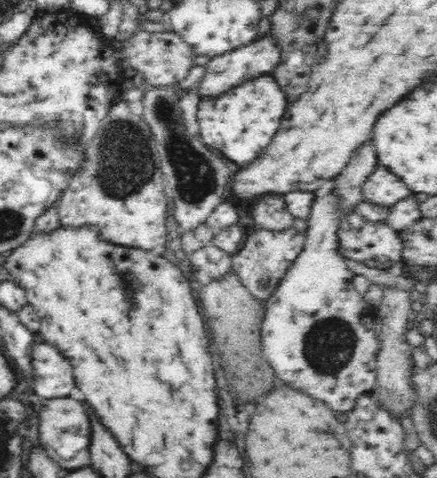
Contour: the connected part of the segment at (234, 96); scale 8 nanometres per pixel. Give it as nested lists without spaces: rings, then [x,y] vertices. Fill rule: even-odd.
[[[259,76],[251,82],[245,82],[219,98],[203,98],[198,103],[197,122],[201,138],[207,146],[217,148],[235,164],[247,164],[271,142],[273,134],[281,124],[281,116],[287,108],[285,94],[271,76]]]

